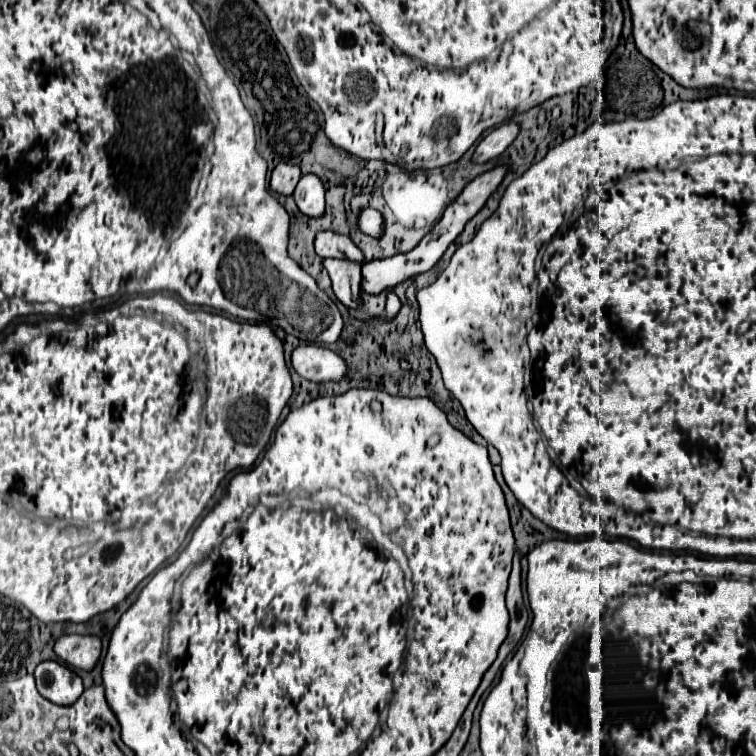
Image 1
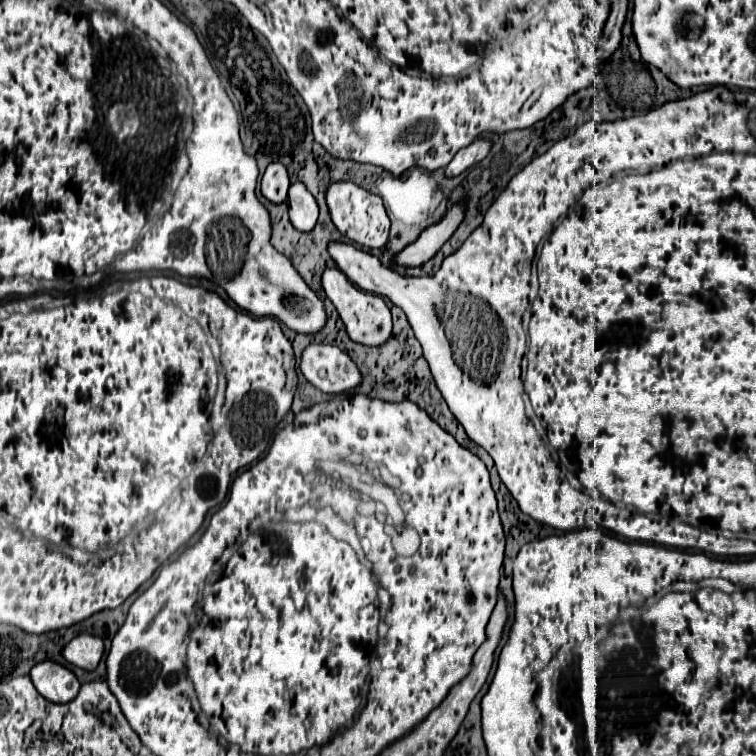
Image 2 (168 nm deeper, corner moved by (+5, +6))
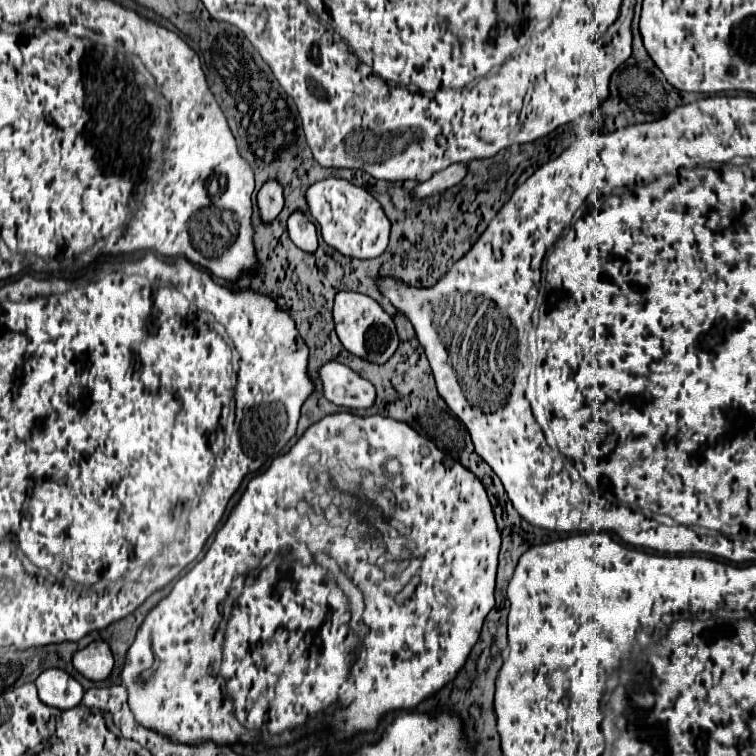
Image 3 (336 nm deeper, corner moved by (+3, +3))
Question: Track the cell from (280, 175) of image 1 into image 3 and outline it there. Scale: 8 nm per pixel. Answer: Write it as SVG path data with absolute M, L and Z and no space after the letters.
M267 180L257 192L257 204L265 222L273 220L283 210L283 186L277 180Z

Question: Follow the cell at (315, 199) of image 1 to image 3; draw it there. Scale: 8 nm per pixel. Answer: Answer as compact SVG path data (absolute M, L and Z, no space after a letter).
M301 210L289 216L289 238L305 252L317 250L317 228Z

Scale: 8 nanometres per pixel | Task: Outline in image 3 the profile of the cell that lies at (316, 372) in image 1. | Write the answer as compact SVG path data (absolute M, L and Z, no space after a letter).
M327 360L319 368L319 380L323 384L325 398L337 406L361 410L375 402L373 384L337 360Z

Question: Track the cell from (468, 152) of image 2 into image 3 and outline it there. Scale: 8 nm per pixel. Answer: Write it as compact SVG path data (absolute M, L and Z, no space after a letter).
M459 162L459 164L451 164L449 168L437 172L437 176L433 176L433 180L421 182L421 184L413 190L413 194L415 194L417 198L427 198L427 196L431 196L431 194L435 194L435 192L447 190L447 188L459 184L459 182L465 178L465 174L467 174L467 164L465 164L465 162L463 162L463 164L461 164L461 162Z

